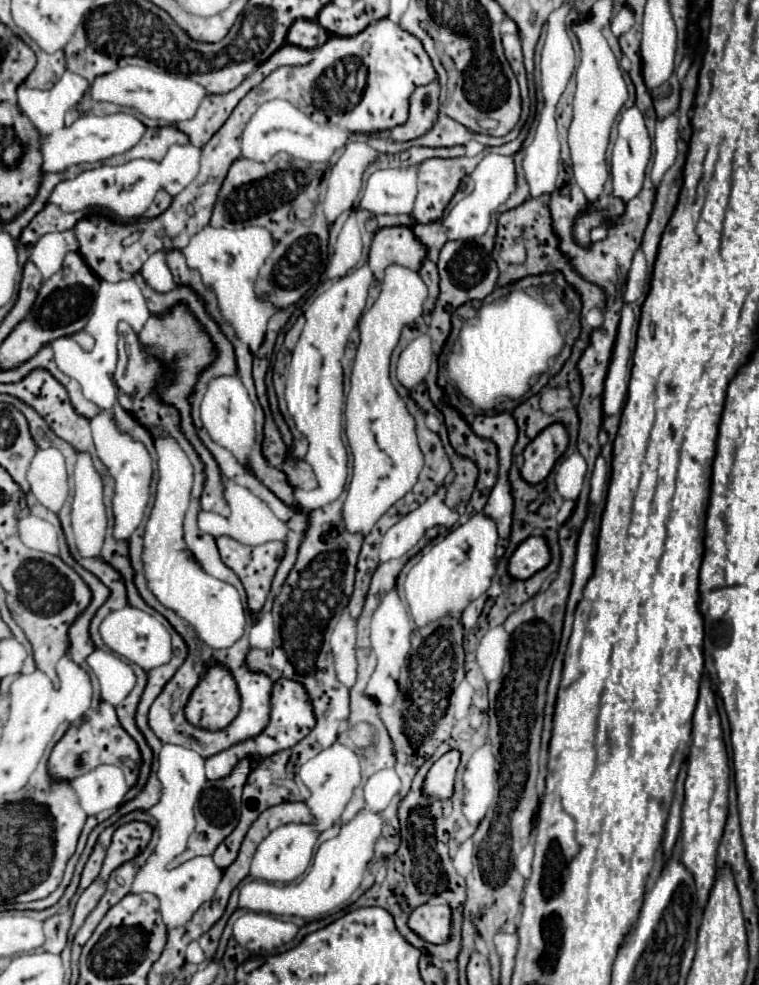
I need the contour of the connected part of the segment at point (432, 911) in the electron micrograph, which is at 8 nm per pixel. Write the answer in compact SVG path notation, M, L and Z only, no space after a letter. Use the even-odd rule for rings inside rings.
M420 905L412 911L410 929L430 943L446 943L452 931L450 905Z

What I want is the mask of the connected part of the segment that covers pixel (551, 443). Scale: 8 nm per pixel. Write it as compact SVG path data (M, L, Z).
M552 423L542 429L536 439L524 449L522 477L528 483L540 483L552 471L556 459L568 447L568 431L564 423Z

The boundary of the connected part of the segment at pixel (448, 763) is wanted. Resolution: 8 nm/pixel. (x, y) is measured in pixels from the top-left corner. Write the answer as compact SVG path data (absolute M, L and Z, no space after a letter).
M452 749L442 755L426 775L426 795L436 795L440 799L448 799L454 793L454 777L460 763L460 751Z

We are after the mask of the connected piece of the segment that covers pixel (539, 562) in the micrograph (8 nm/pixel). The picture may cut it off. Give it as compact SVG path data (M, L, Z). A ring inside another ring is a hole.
M528 537L510 557L508 573L514 579L528 579L550 563L550 549L544 537Z

